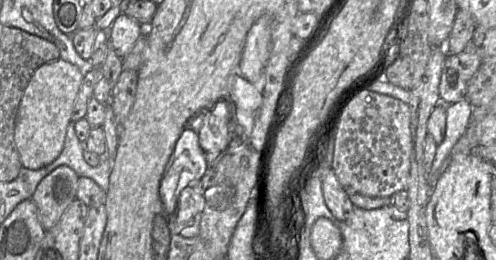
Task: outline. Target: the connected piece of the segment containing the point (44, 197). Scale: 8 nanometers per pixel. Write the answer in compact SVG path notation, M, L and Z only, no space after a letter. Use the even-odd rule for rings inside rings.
M61 165L37 185L32 200L39 220L47 231L60 220L66 208L76 199L79 176L69 166Z

